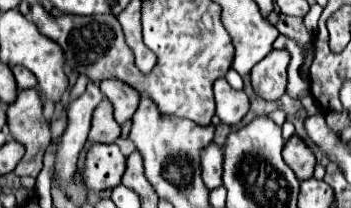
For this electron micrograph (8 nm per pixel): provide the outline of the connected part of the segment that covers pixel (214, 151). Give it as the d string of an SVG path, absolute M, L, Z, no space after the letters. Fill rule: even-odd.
M215 143L201 149L201 169L203 169L203 181L209 189L215 189L221 185L221 161L223 161L223 149Z

